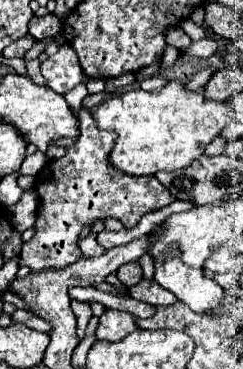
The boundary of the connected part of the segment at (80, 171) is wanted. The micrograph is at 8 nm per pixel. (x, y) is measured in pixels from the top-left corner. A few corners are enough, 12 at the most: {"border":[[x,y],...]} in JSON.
{"border":[[79,111],[81,133],[33,187],[35,235],[19,265],[83,256],[81,231],[133,229],[175,201],[155,177],[107,165],[115,133]]}

